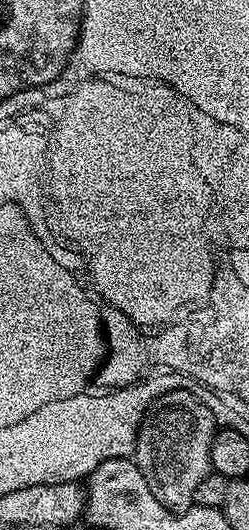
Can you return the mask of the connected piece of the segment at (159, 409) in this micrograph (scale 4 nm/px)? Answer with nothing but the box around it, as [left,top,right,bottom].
[133,391,216,512]

